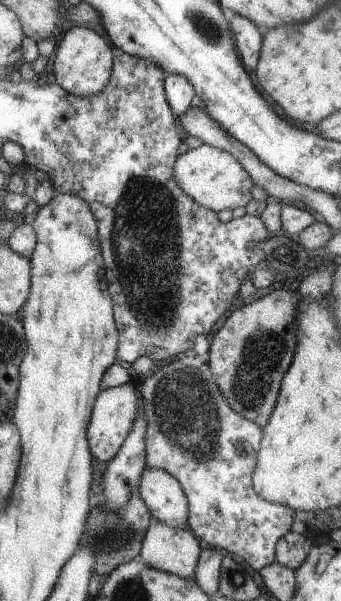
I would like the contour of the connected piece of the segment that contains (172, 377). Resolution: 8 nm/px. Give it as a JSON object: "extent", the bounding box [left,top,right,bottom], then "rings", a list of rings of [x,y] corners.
{"extent":[137,354,294,571],"rings":[[[184,354],[161,364],[161,368],[155,371],[155,373],[152,375],[145,375],[143,378],[139,379],[137,383],[137,393],[141,401],[140,406],[143,410],[144,418],[146,419],[144,433],[144,465],[147,468],[163,470],[180,483],[180,487],[186,497],[188,505],[186,519],[187,529],[190,530],[203,546],[215,548],[223,553],[231,555],[241,561],[251,571],[258,571],[258,569],[261,569],[263,566],[273,563],[274,547],[276,546],[277,540],[282,535],[291,531],[290,525],[292,524],[292,515],[294,514],[294,511],[290,507],[281,504],[266,502],[253,491],[251,474],[255,469],[256,455],[260,446],[262,428],[255,425],[255,423],[246,420],[244,417],[241,417],[239,414],[236,414],[233,409],[227,405],[225,397],[219,393],[215,381],[213,381],[209,366],[197,355],[192,357],[190,354],[188,356]]]}

